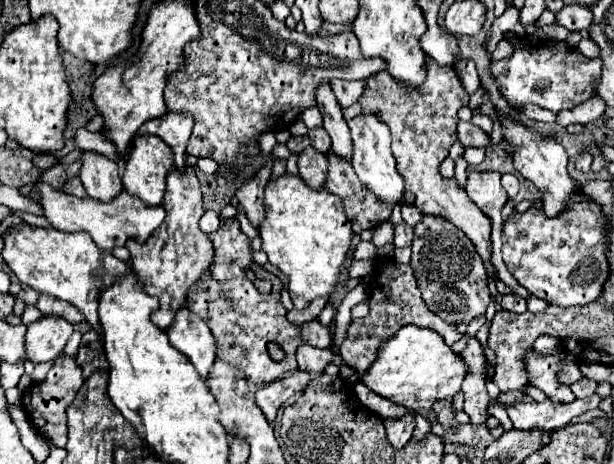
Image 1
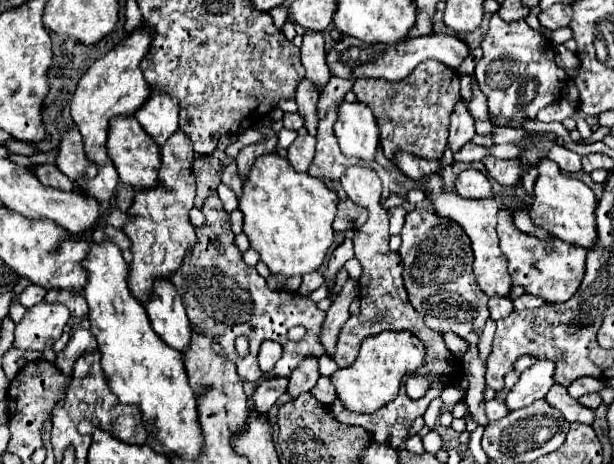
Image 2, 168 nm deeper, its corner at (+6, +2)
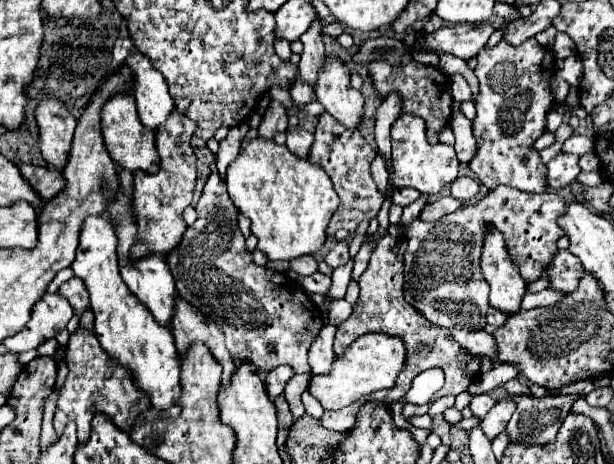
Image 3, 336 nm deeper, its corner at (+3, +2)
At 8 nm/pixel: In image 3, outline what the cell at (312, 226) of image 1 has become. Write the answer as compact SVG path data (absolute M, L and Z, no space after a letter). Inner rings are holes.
M256 136L246 140L238 158L230 162L226 172L226 186L238 212L250 218L250 230L258 238L258 250L266 252L270 260L294 260L304 254L314 254L322 248L326 240L326 226L338 206L338 194L334 192L334 186L322 166L296 158L286 146L280 146L274 140Z

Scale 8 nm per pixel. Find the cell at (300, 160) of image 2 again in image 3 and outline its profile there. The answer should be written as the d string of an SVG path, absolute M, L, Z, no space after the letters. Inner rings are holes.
M302 126L286 130L286 146L298 158L308 158L308 150L310 150L312 142L314 142L314 136L308 130L304 130Z

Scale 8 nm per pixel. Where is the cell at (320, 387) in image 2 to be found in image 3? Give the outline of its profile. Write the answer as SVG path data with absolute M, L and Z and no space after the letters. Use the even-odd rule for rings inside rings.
M304 392L304 394L302 394L302 402L304 402L306 414L310 414L310 416L314 416L314 418L320 418L320 416L322 416L324 408L322 408L322 404L320 404L310 392Z

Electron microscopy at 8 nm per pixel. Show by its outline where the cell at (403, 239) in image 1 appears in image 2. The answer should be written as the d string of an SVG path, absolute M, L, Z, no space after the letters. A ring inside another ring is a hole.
M397 206L397 208L391 208L389 214L391 214L391 234L393 234L393 236L399 236L407 212L405 212L403 206Z

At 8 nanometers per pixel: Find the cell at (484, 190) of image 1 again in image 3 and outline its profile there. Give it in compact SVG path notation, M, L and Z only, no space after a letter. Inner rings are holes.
M458 176L456 182L450 184L450 194L452 194L452 198L458 198L458 200L470 200L478 192L480 192L478 182L468 176Z

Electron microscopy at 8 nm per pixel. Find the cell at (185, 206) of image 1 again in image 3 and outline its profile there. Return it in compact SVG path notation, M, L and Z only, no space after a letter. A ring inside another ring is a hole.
M174 108L172 114L166 118L164 126L160 126L160 130L156 132L156 150L160 154L160 170L156 174L148 174L144 170L134 172L134 210L136 210L136 224L138 224L138 234L136 234L138 242L130 248L130 258L138 260L150 252L160 252L166 256L182 240L182 234L186 230L186 222L182 220L182 210L190 206L192 190L196 184L196 156L190 146L190 138L194 130L196 130L196 122Z

